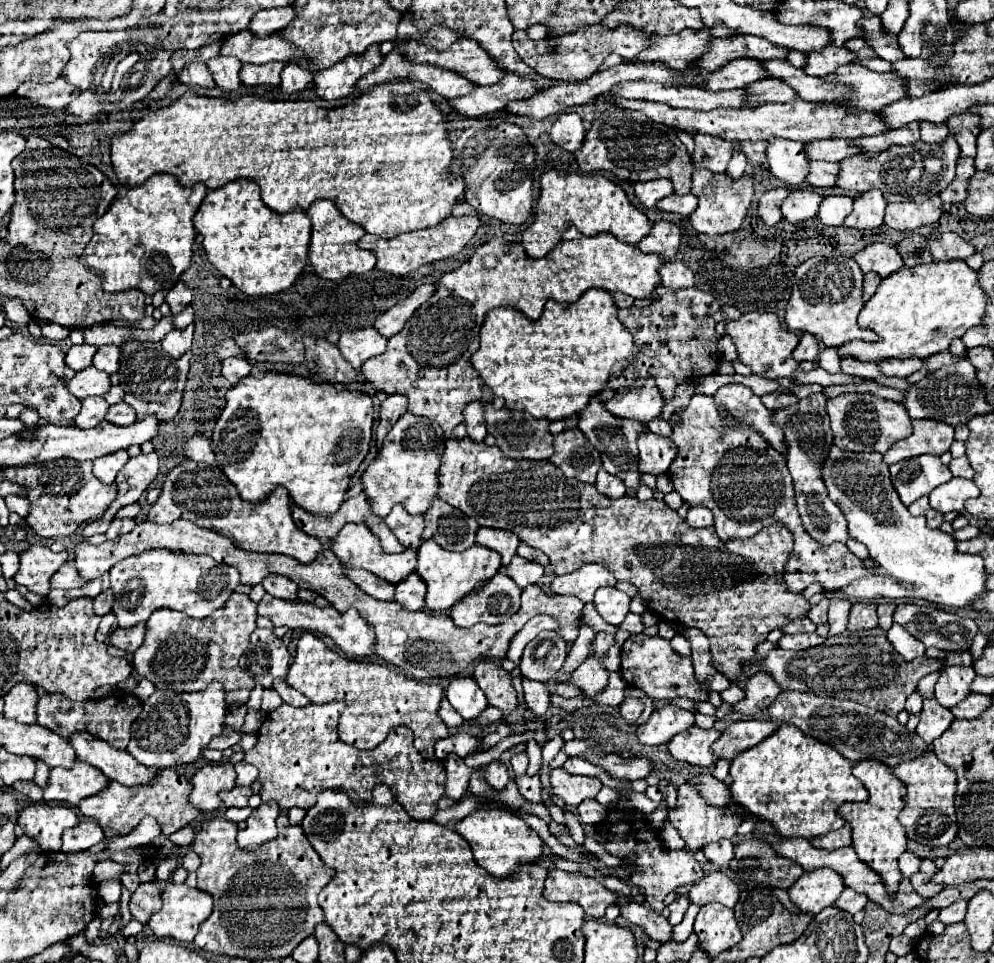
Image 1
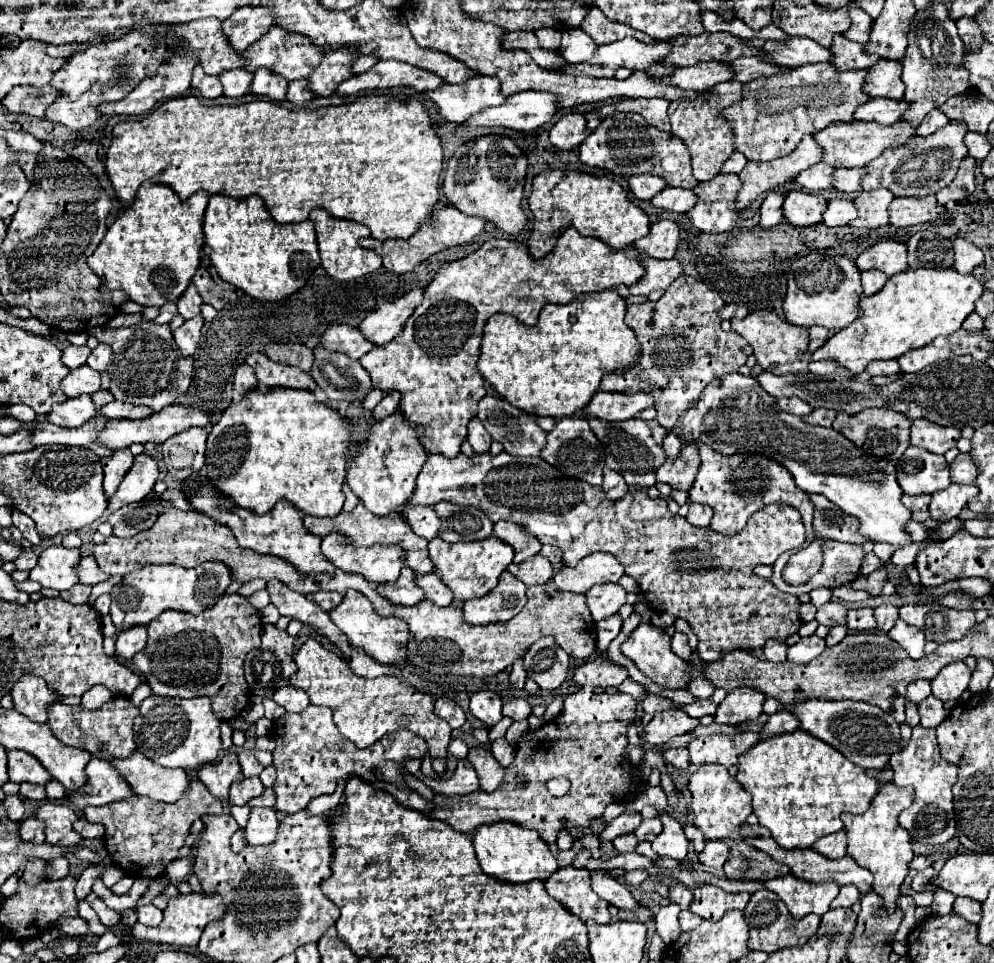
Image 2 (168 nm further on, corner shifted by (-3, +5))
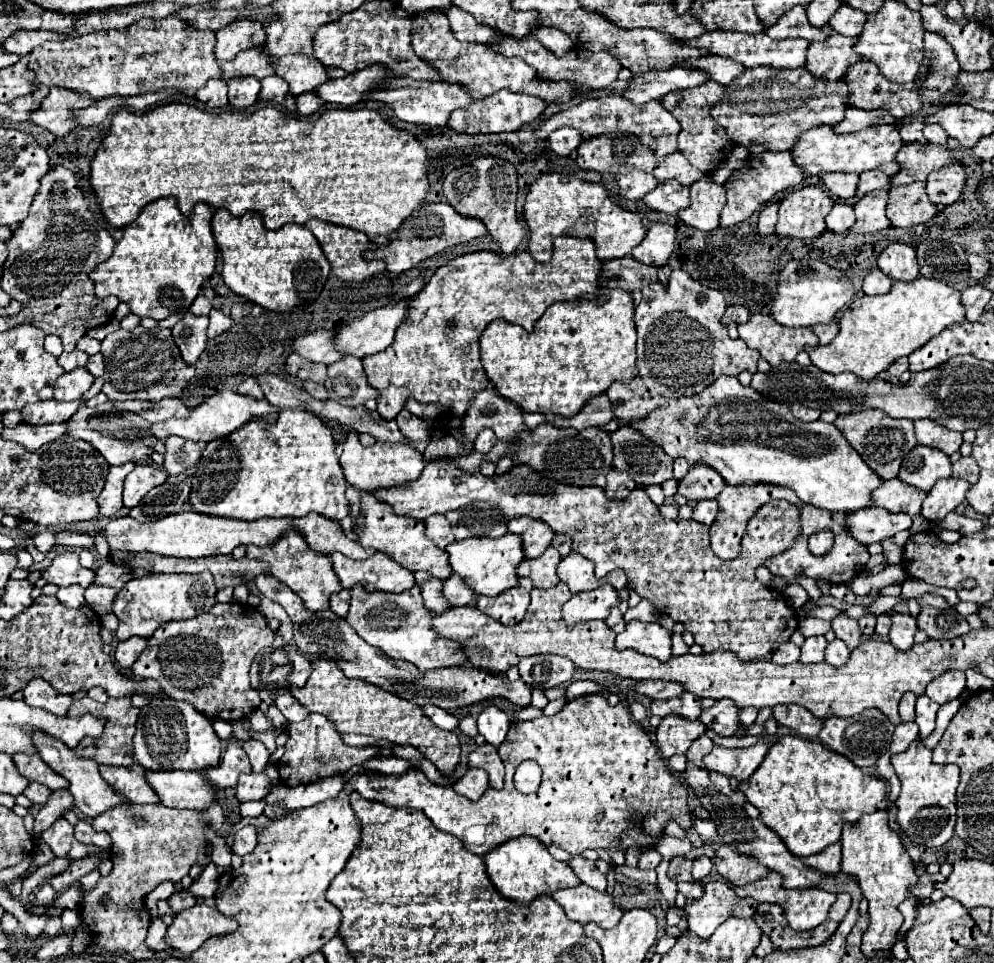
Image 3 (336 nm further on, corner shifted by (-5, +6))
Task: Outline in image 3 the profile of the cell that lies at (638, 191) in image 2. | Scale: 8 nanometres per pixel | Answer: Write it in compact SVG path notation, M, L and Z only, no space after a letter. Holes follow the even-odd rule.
M632 171L632 173L620 175L616 177L616 183L624 199L642 199L646 193L650 193L658 185L656 177L644 171Z

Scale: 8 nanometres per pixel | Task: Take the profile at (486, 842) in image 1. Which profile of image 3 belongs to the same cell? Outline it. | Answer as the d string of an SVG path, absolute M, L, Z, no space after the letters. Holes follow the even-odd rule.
M520 837L512 839L500 847L496 847L492 853L484 857L486 861L486 871L490 881L494 883L496 891L520 905L530 905L536 897L540 895L552 895L556 889L566 889L566 887L576 887L582 881L572 873L568 863L556 861L548 849L536 841L534 837Z

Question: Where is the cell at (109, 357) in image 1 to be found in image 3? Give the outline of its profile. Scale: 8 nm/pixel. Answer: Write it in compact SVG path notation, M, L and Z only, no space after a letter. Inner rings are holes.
M102 353L92 355L92 357L88 359L88 363L86 363L86 369L88 369L90 375L102 377L102 373L104 373L104 357L102 357Z

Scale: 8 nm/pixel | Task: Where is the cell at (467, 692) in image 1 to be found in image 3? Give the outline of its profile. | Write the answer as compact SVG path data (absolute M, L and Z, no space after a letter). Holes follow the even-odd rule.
M494 705L486 707L478 715L478 733L486 739L486 743L490 743L494 747L500 747L500 743L504 741L504 737L508 733L508 727L510 727L508 715Z

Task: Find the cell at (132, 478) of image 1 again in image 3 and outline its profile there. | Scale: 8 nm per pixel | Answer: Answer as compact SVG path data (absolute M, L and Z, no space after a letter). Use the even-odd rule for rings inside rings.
M136 465L124 483L124 507L136 507L152 487L162 485L166 479L168 473L164 469L156 469L152 465Z

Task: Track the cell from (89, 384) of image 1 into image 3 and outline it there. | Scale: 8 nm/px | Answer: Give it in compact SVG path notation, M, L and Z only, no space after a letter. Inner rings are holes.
M86 367L64 373L62 377L58 377L54 385L54 399L56 401L76 401L90 389L92 383L94 383L94 377L86 373Z

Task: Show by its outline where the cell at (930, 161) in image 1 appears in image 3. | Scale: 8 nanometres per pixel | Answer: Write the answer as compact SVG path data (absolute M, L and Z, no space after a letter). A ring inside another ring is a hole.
M904 145L896 161L902 165L902 171L892 179L892 185L906 185L914 181L926 181L926 177L944 167L952 159L952 153L946 145Z

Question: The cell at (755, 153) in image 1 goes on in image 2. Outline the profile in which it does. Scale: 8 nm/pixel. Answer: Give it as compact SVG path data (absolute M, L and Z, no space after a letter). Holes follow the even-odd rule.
M806 64L796 70L786 70L780 76L758 78L744 84L740 104L722 111L722 117L732 122L736 132L736 150L750 162L776 160L788 156L804 134L816 134L830 122L852 122L854 112L864 102L872 100L862 86L868 70L836 70L834 64Z

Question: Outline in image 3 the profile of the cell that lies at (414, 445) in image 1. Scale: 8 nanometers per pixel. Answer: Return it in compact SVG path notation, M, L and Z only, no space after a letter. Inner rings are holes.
M348 433L348 439L342 443L340 465L344 469L344 477L350 485L354 485L362 491L372 491L378 487L394 487L394 485L404 485L404 483L418 479L426 463L424 463L424 457L410 445L376 443L370 447L362 447L358 441L358 435Z

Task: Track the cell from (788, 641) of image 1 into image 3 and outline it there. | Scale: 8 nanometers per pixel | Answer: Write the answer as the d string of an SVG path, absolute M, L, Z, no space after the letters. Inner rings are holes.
M808 637L802 645L800 661L802 663L820 663L820 661L824 661L826 645L828 645L828 641L824 637Z

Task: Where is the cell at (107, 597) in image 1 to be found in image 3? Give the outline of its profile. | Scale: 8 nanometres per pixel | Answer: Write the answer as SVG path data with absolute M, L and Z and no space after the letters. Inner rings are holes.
M90 585L84 593L86 603L88 605L112 605L114 597L116 597L116 589L112 587L100 587L100 585Z

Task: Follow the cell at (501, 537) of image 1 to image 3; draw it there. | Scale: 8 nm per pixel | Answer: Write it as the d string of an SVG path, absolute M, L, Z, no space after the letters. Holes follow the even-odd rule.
M516 517L508 521L508 531L510 533L518 533L524 539L524 553L526 559L534 559L540 557L552 543L554 539L554 531L544 525L542 521L536 519L528 519L528 517Z

